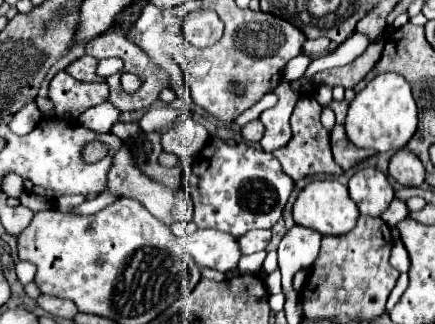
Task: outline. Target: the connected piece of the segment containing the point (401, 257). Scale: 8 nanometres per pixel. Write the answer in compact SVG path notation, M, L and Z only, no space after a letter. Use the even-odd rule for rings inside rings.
M396 242L394 248L392 248L392 254L390 254L390 264L398 270L398 272L408 272L410 268L410 258L408 258L408 252L404 248L402 242Z

